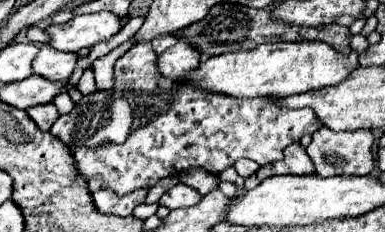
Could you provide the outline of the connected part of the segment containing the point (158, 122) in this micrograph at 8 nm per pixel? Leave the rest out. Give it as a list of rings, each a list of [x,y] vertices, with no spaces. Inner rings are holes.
[[[140,43],[128,49],[114,67],[114,87],[108,91],[94,91],[66,115],[60,115],[50,133],[70,147],[76,171],[86,179],[90,193],[98,189],[112,189],[116,195],[128,195],[134,189],[150,189],[160,179],[178,175],[190,167],[202,167],[212,175],[222,173],[238,159],[246,157],[260,165],[268,165],[282,157],[284,147],[298,143],[302,135],[312,135],[322,127],[310,107],[288,109],[280,105],[278,97],[230,97],[214,91],[204,91],[192,83],[170,81],[160,75],[158,55],[150,43]],[[102,97],[126,97],[132,111],[138,111],[140,127],[134,129],[124,145],[88,147],[78,143],[68,131],[68,123],[84,121],[86,107],[94,107]]]

